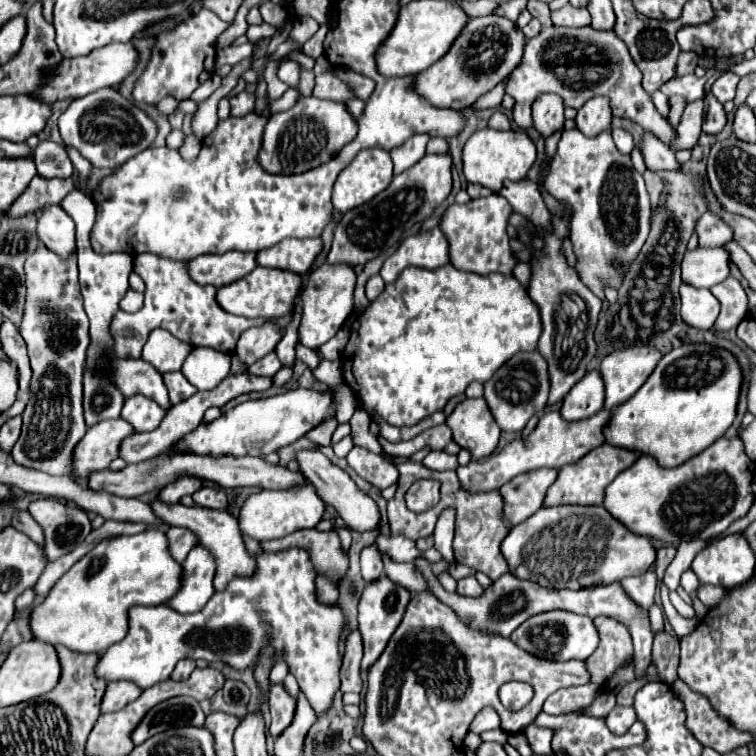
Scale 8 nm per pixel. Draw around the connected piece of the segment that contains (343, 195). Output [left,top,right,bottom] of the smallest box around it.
[332,148,392,212]

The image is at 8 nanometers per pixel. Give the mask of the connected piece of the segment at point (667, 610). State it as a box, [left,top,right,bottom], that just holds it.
[660,584,698,638]

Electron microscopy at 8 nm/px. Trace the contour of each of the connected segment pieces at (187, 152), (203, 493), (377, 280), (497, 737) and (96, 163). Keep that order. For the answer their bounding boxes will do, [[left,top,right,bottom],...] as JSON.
[[180,136,200,158],[192,488,226,510],[366,276,384,302],[480,728,508,744],[58,88,158,168]]

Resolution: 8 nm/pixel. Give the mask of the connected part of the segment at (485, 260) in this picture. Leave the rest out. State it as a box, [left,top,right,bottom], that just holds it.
[440,194,518,276]

